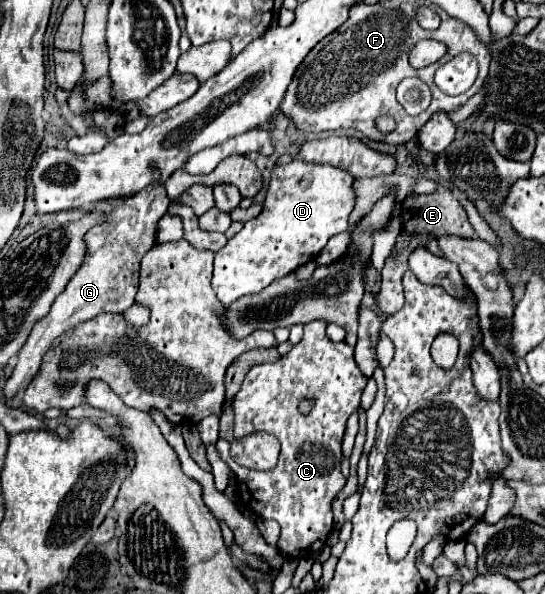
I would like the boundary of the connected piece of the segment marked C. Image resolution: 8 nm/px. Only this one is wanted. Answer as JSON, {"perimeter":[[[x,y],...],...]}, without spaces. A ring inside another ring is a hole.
{"perimeter":[[[323,320],[305,324],[303,340],[287,356],[279,358],[279,362],[255,366],[233,398],[233,436],[249,436],[249,430],[273,434],[281,442],[277,466],[265,472],[247,470],[231,458],[231,444],[227,440],[217,442],[217,450],[235,474],[239,490],[247,490],[249,494],[245,506],[261,518],[279,522],[281,538],[277,548],[293,558],[321,550],[333,530],[331,502],[345,486],[345,476],[341,474],[345,422],[359,408],[367,384],[367,378],[355,364],[353,348],[343,342],[331,342],[325,336],[325,328],[327,322]],[[305,396],[315,400],[309,416],[297,412],[297,402]]]}

